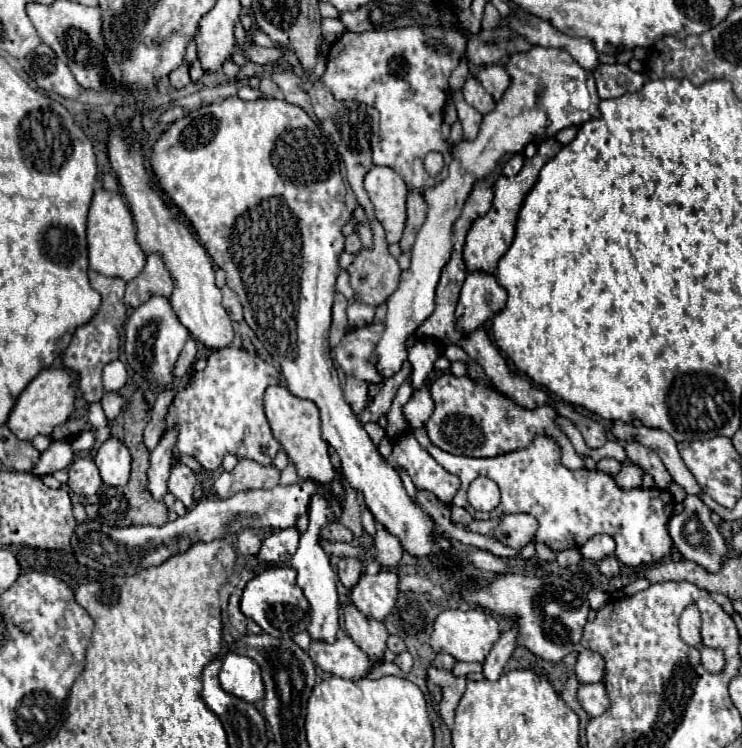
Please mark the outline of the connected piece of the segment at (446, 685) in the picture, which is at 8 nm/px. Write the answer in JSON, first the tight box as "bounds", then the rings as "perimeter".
{"bounds":[429,667,467,727],"perimeter":[[[429,667],[429,677],[433,679],[433,683],[441,689],[441,701],[439,701],[439,713],[443,717],[443,721],[447,723],[447,727],[453,727],[453,715],[455,709],[459,705],[459,699],[465,693],[465,683],[467,677],[465,675],[453,675],[451,671],[445,669],[437,669],[437,667]]]}

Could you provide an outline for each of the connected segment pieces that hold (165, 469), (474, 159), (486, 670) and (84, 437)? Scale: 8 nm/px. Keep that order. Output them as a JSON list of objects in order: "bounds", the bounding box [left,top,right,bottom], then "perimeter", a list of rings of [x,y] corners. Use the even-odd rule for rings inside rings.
[{"bounds":[147,425,177,499],"perimeter":[[[171,425],[163,433],[157,447],[151,451],[151,467],[147,471],[147,477],[149,477],[149,491],[155,499],[163,499],[163,495],[167,493],[167,479],[175,443],[177,443],[177,425]]]},{"bounds":[377,47,601,377],"perimeter":[[[531,47],[525,53],[513,53],[505,69],[511,75],[511,85],[503,93],[497,107],[483,117],[477,139],[461,141],[453,149],[447,179],[423,193],[429,207],[427,219],[419,229],[411,251],[411,269],[401,273],[397,291],[387,299],[385,333],[377,345],[377,369],[383,377],[391,377],[401,369],[403,361],[407,359],[405,339],[413,335],[435,309],[435,287],[439,273],[451,257],[451,227],[461,215],[473,185],[485,179],[505,153],[523,153],[529,143],[539,145],[567,127],[581,127],[583,123],[601,117],[597,109],[601,99],[595,89],[593,73],[583,69],[565,49]]]},{"bounds":[483,621,517,681],"perimeter":[[[513,621],[511,629],[501,633],[499,641],[493,645],[491,653],[487,655],[485,659],[485,665],[483,665],[483,675],[491,681],[499,679],[501,673],[503,673],[503,667],[507,663],[507,659],[511,657],[513,649],[517,647],[517,621]]]},{"bounds":[71,429,95,455],"perimeter":[[[89,429],[81,431],[81,433],[71,441],[71,447],[73,447],[73,453],[75,453],[75,455],[87,453],[93,445],[95,445],[95,435],[93,435]]]}]

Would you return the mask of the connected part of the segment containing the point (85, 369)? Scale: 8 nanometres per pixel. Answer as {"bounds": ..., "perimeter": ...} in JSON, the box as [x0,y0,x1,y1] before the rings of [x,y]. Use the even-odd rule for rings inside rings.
{"bounds":[63,271,127,403],"perimeter":[[[89,271],[89,281],[91,281],[91,287],[101,295],[101,311],[87,325],[81,325],[75,331],[71,345],[63,353],[63,365],[73,373],[77,373],[83,397],[89,403],[93,403],[93,401],[101,401],[105,393],[103,381],[101,381],[103,367],[113,359],[117,359],[121,351],[121,329],[127,319],[127,309],[123,305],[123,293],[127,283],[121,277],[105,277],[97,271]]]}

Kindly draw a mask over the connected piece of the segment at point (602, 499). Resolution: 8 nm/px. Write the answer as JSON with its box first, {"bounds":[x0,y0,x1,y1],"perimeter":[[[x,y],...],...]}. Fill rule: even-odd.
{"bounds":[413,429,673,567],"perimeter":[[[425,429],[413,431],[417,441],[441,463],[449,473],[455,473],[461,479],[461,489],[453,497],[453,505],[459,505],[471,513],[475,519],[493,519],[509,513],[529,513],[539,521],[539,529],[535,541],[545,543],[553,551],[581,547],[589,537],[597,533],[607,533],[615,539],[617,549],[615,557],[625,567],[645,567],[651,563],[659,563],[673,553],[673,541],[667,529],[667,523],[673,515],[673,495],[667,489],[621,489],[613,477],[605,471],[577,469],[571,471],[559,461],[547,461],[547,465],[535,465],[535,445],[529,445],[531,451],[519,453],[521,463],[515,469],[515,451],[503,453],[497,457],[475,459],[475,457],[457,457],[433,447],[427,439]],[[477,477],[493,479],[501,489],[501,503],[489,511],[477,511],[467,501],[467,487]]]}

